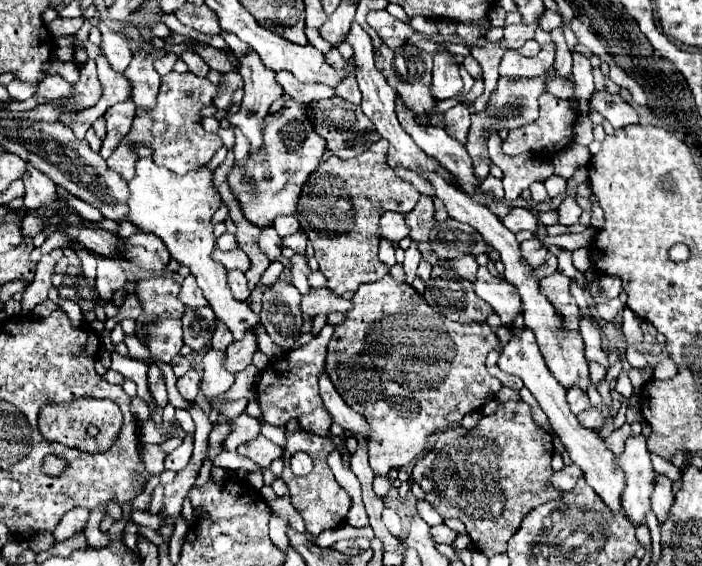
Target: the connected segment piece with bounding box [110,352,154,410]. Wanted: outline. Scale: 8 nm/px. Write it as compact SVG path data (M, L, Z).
M112 352L112 370L120 372L124 378L132 380L136 384L136 394L138 398L146 400L150 410L154 410L154 400L150 398L150 392L148 392L148 382L146 382L146 370L148 370L148 364L140 362L140 360L132 360L128 356L120 356L118 352Z

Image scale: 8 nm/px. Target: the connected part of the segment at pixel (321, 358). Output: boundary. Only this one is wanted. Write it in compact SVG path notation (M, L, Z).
M325 325L316 338L308 344L300 346L298 350L286 352L284 358L272 360L268 368L260 374L258 384L258 404L262 410L262 422L284 426L288 420L298 420L300 426L312 434L328 436L332 418L326 412L322 398L318 396L318 374L325 371L327 346L334 333L334 326Z

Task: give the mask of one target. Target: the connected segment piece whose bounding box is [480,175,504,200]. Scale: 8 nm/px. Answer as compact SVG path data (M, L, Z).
M488 175L481 183L480 188L483 192L493 192L495 196L500 200L504 198L502 183L498 178L489 177Z

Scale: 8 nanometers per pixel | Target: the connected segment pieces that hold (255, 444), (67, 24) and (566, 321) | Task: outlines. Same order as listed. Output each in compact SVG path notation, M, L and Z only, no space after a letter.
M262 434L254 440L250 440L250 444L242 444L242 448L236 450L240 456L250 458L252 462L256 462L260 468L270 466L276 458L282 456L282 448L274 442L270 442L268 438L264 438Z
M78 16L78 18L56 18L56 20L48 22L46 28L50 30L50 34L52 34L54 38L58 38L58 36L70 36L70 34L76 34L78 28L82 26L82 22L84 22L82 16Z
M554 272L552 276L546 276L540 280L540 288L542 288L542 294L554 306L554 310L562 316L562 326L566 328L566 332L570 330L578 332L580 316L578 316L578 304L570 294L570 282L572 280L562 272Z

